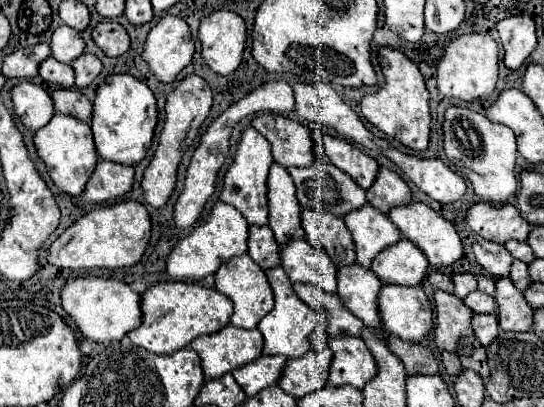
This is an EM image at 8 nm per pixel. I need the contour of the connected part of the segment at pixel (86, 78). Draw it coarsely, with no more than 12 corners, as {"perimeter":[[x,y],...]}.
{"perimeter":[[94,54],[72,62],[76,86],[86,88],[102,70]]}

